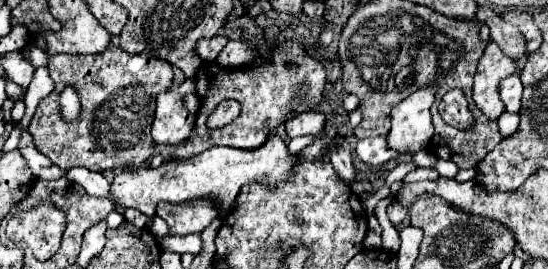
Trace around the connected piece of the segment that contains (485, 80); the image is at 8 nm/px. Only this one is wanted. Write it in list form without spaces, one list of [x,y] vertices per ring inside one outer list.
[[[491,40],[479,60],[473,84],[473,100],[489,120],[497,120],[505,112],[499,98],[499,80],[513,74],[515,68],[517,64],[501,52],[497,42]]]

